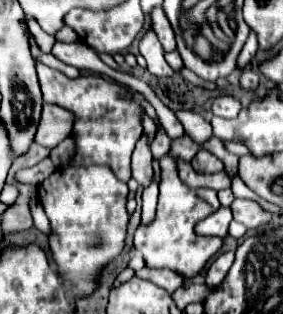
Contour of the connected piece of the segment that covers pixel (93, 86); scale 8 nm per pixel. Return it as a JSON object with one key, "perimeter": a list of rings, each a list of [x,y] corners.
{"perimeter":[[[42,63],[36,65],[38,83],[46,103],[60,105],[74,115],[72,139],[76,143],[76,155],[72,165],[108,165],[120,181],[130,179],[130,157],[142,137],[142,105],[134,101],[134,95],[114,81],[102,77],[76,77],[70,79],[60,71],[54,71]]]}

